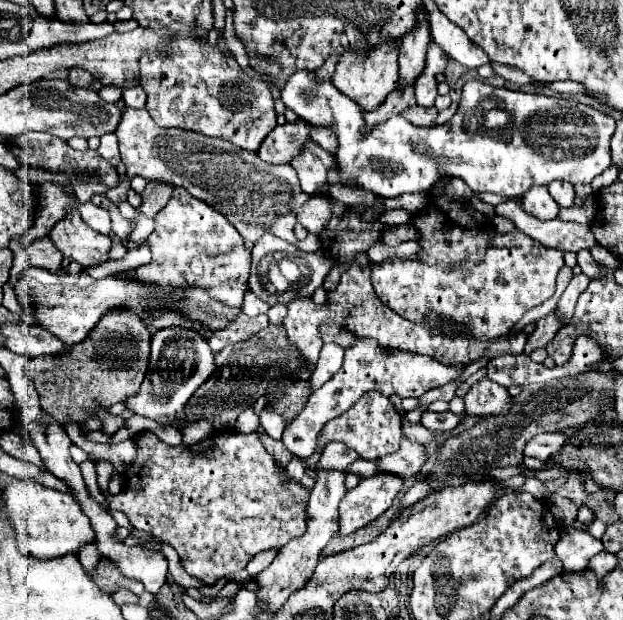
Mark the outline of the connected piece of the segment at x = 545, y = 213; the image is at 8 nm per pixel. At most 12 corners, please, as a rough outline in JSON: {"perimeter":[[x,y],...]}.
{"perimeter":[[532,187],[524,197],[528,213],[546,221],[560,207],[546,187]]}

